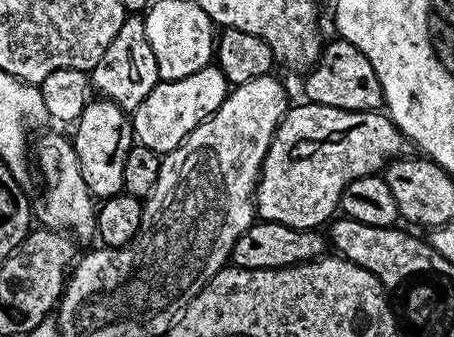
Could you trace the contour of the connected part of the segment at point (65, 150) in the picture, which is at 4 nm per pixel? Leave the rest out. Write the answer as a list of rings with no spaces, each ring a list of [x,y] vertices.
[[[44,135],[37,143],[35,140],[34,167],[44,174],[44,188],[40,191],[40,200],[35,200],[34,203],[35,222],[41,228],[67,233],[73,240],[81,239],[84,243],[95,240],[97,204],[90,189],[86,189],[86,181],[82,181],[75,142],[64,135]]]

